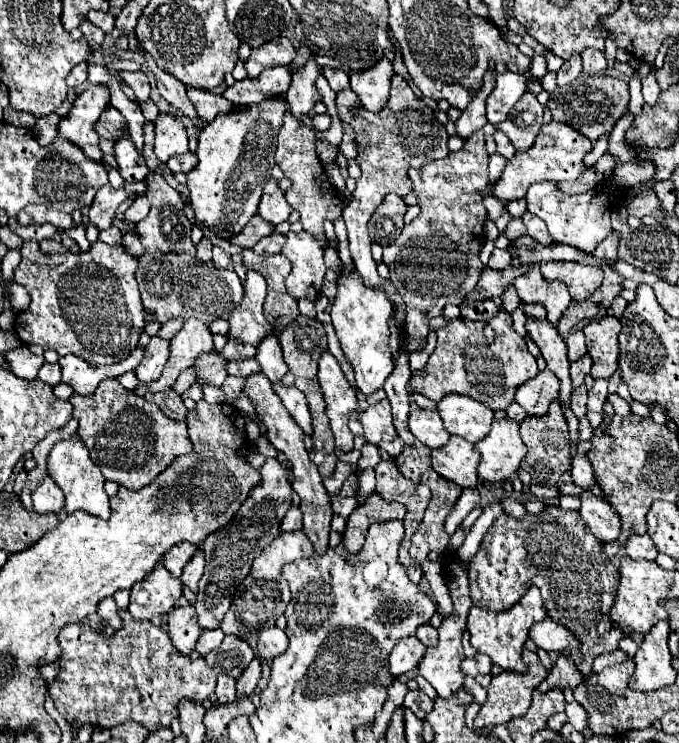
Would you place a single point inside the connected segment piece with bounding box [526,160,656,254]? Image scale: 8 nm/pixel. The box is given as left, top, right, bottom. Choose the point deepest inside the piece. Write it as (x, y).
(582, 220)

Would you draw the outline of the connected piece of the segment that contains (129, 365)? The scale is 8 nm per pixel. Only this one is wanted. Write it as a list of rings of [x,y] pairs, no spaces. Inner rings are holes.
[[[136,348],[132,352],[132,356],[128,356],[124,362],[112,364],[112,366],[94,366],[78,356],[72,356],[72,354],[64,356],[58,360],[62,366],[62,382],[70,384],[76,394],[92,396],[102,380],[118,378],[120,374],[134,370],[134,366],[140,364],[142,352],[144,352],[144,348]]]

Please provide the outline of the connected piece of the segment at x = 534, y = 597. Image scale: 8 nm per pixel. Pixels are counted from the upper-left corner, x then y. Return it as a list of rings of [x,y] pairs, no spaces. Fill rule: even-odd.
[[[530,588],[520,604],[514,604],[510,610],[506,612],[488,612],[484,608],[472,606],[470,614],[468,614],[468,632],[472,632],[470,644],[480,652],[492,658],[494,664],[498,664],[502,670],[512,670],[512,672],[526,672],[526,664],[522,662],[522,650],[524,650],[524,642],[528,640],[528,630],[546,618],[546,608],[540,596],[538,588]]]

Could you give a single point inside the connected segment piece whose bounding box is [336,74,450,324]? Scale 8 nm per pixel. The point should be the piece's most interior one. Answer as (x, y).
(404, 133)

